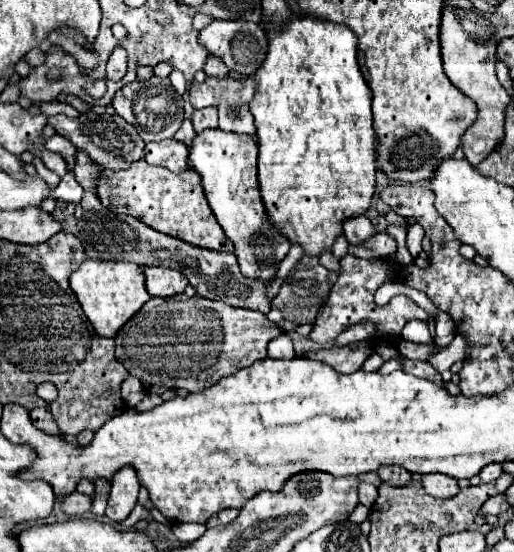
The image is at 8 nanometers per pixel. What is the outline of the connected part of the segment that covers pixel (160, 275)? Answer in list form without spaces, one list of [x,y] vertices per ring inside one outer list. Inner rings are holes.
[[[144,266],[142,272],[146,276],[146,290],[152,296],[174,296],[184,292],[184,288],[188,286],[188,278],[172,268]]]

